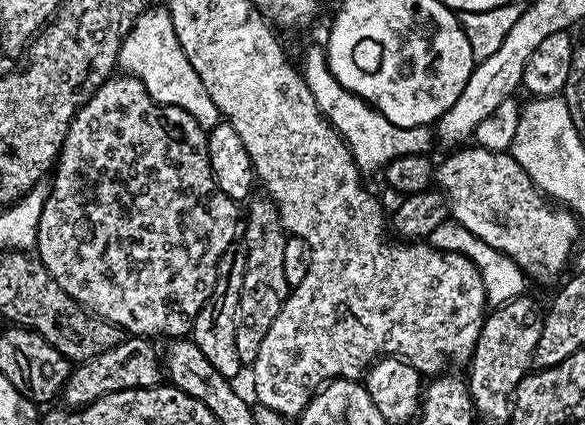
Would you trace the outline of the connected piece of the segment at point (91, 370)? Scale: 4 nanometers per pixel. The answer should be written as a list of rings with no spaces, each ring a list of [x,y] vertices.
[[[125,337],[115,349],[107,349],[107,353],[99,353],[95,357],[78,363],[70,370],[65,388],[60,392],[60,398],[65,398],[64,406],[69,409],[80,409],[88,403],[94,403],[107,393],[115,393],[123,389],[139,389],[140,387],[155,387],[163,379],[163,363],[159,351],[152,347],[145,337]]]

